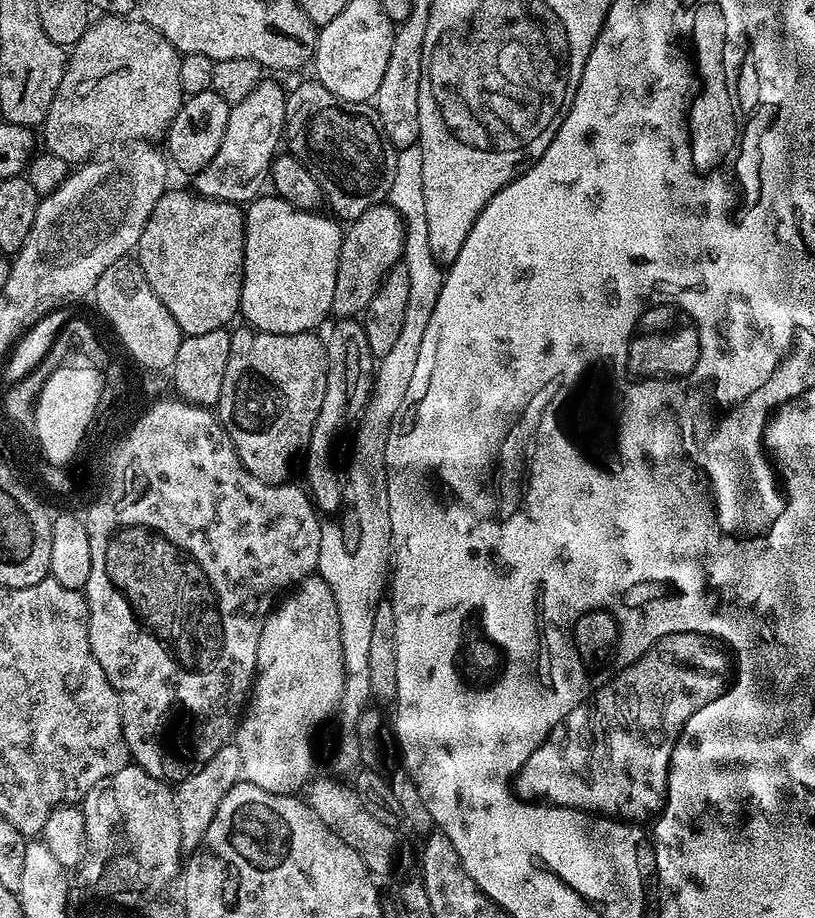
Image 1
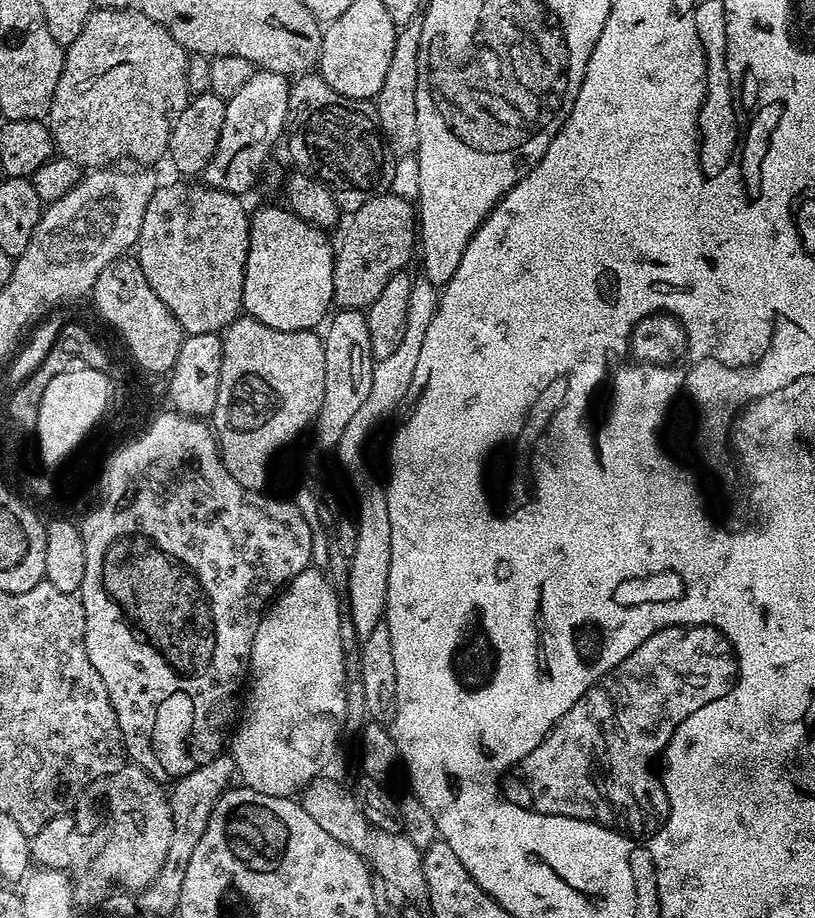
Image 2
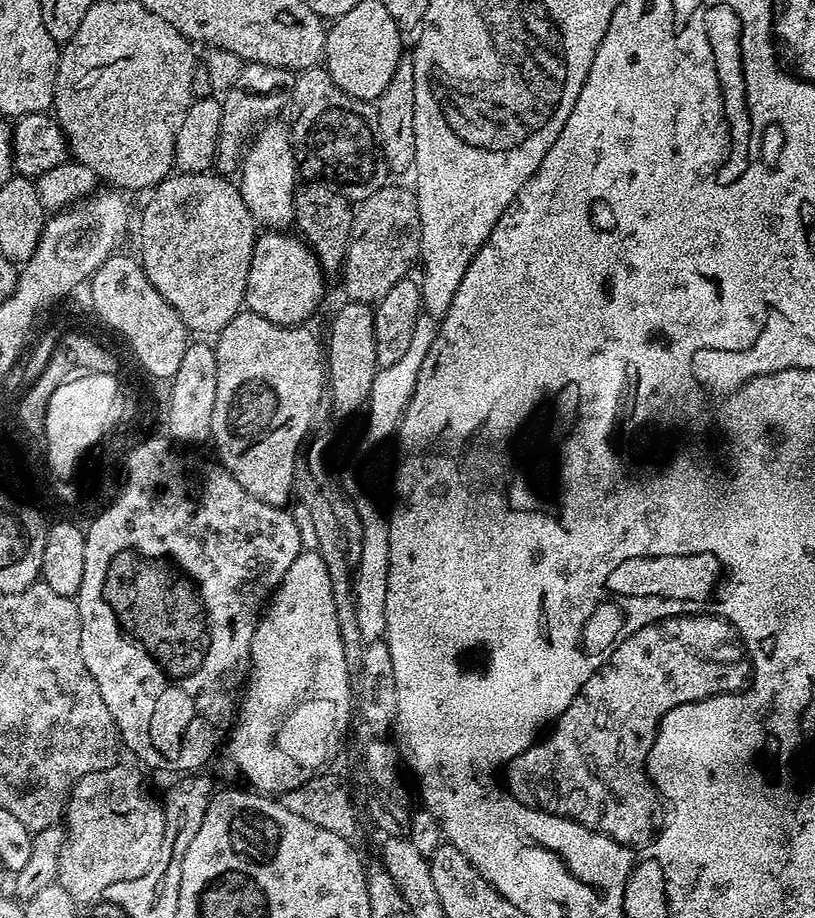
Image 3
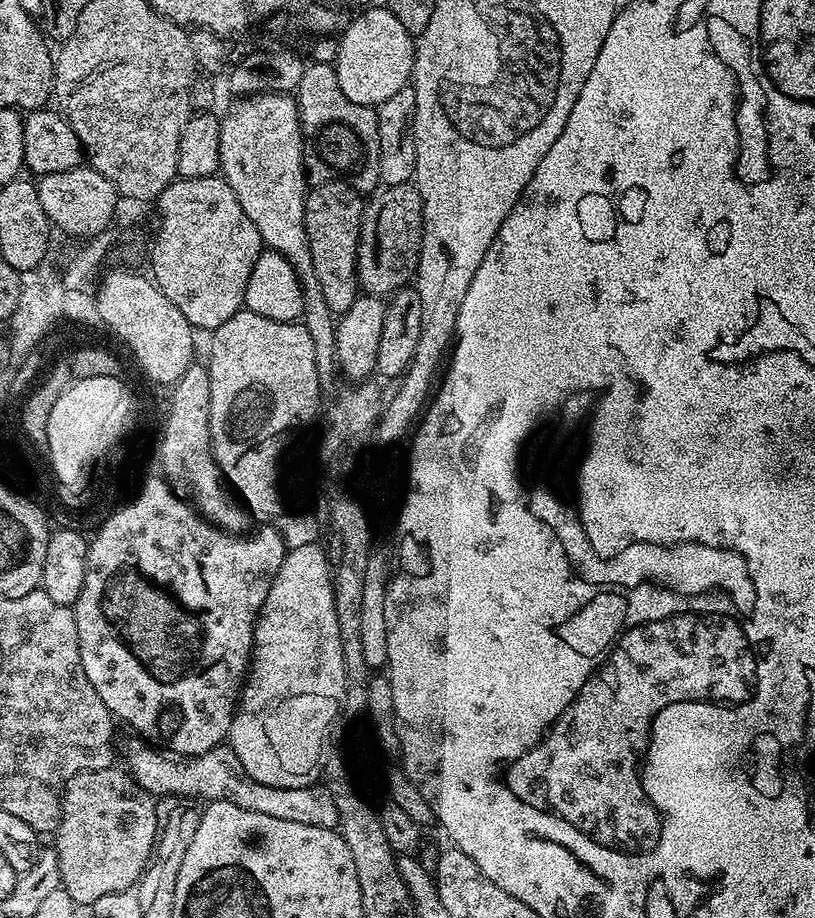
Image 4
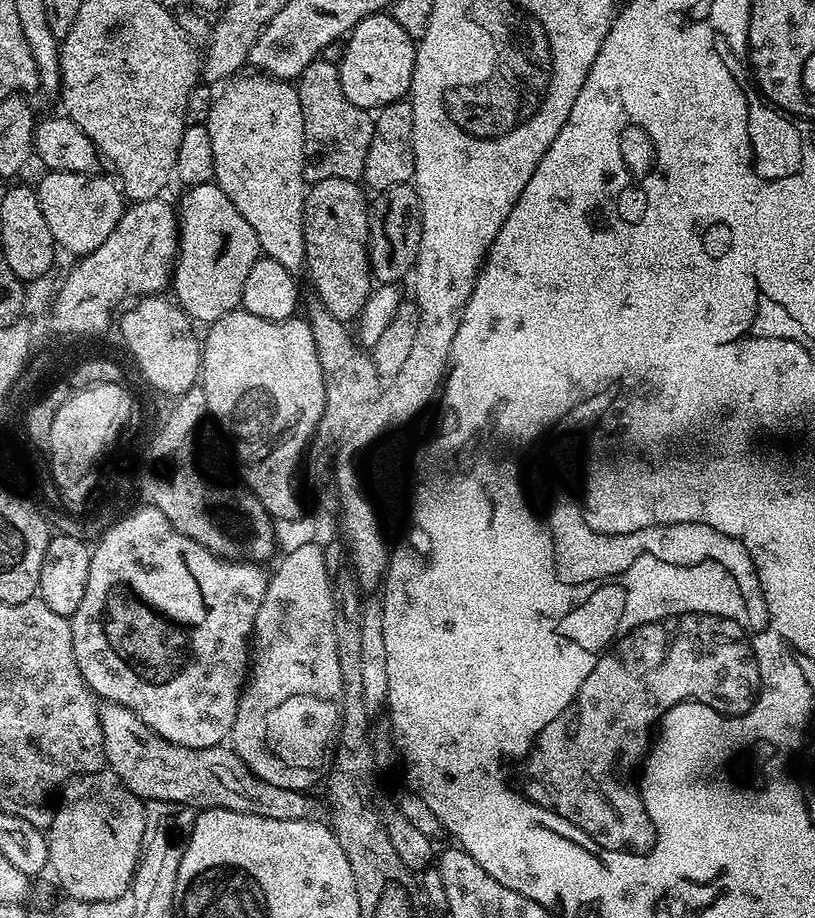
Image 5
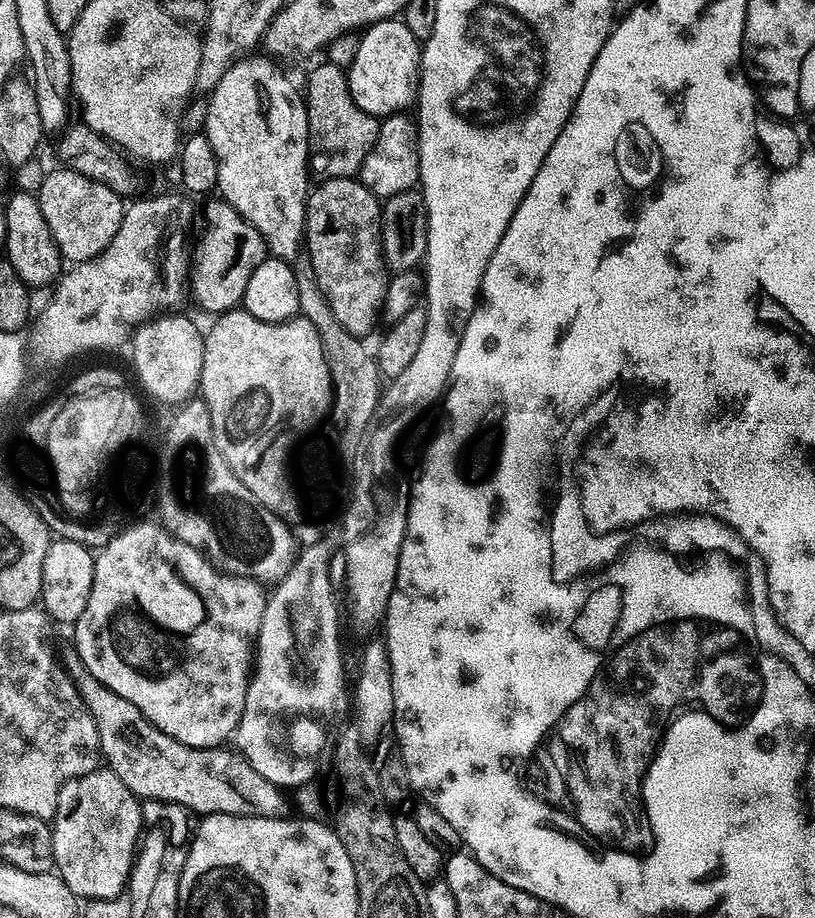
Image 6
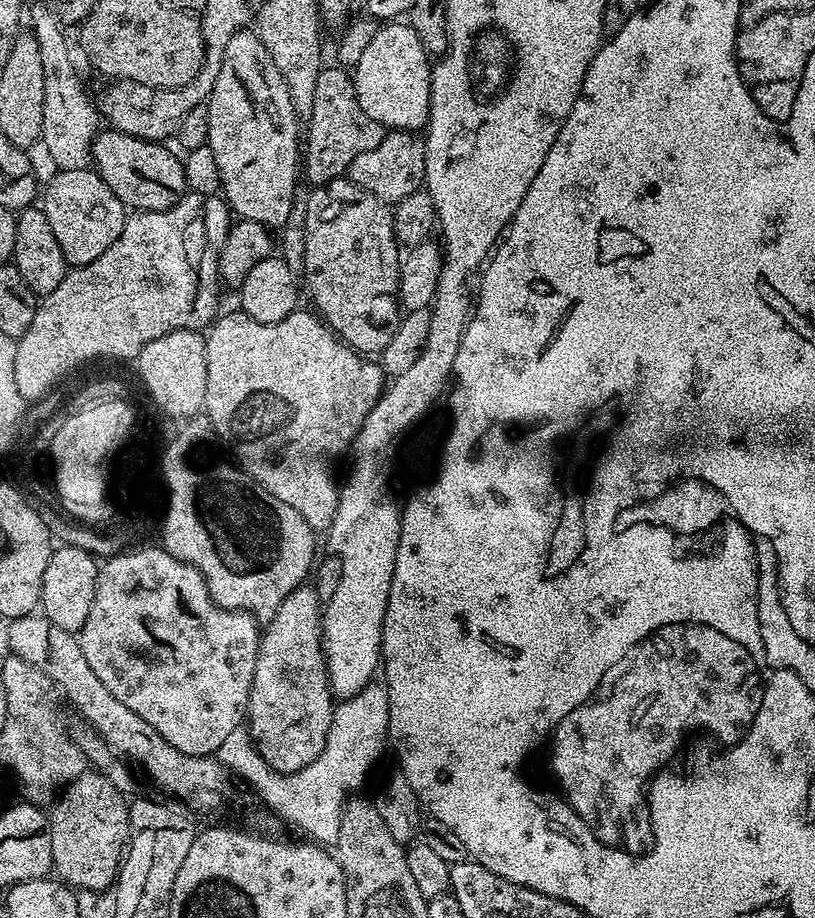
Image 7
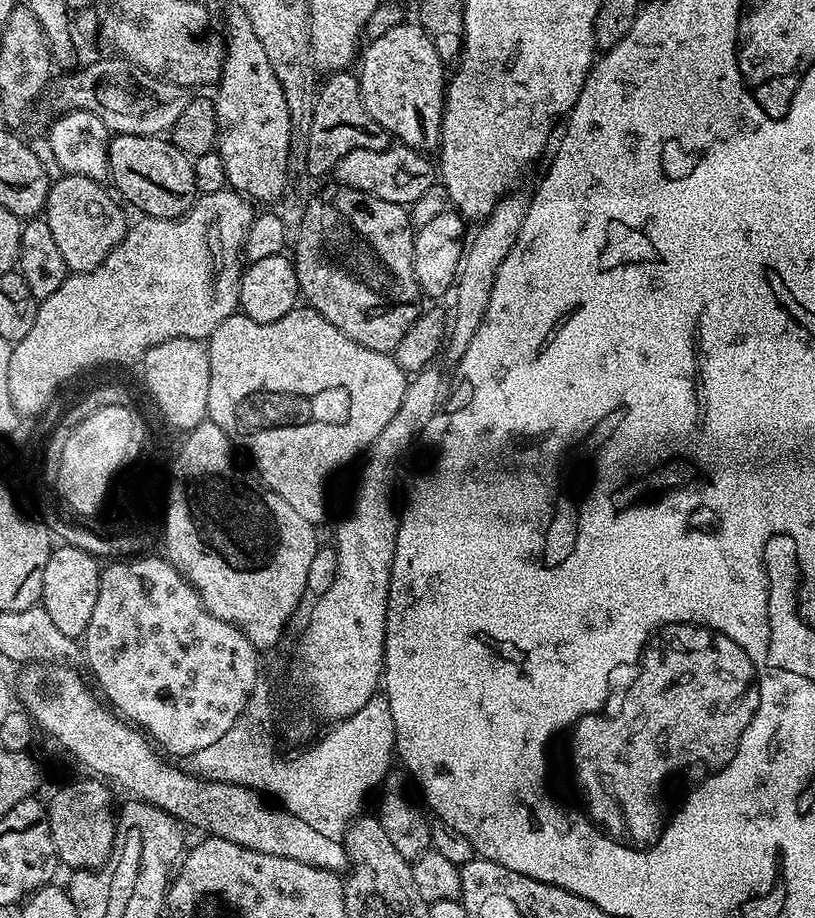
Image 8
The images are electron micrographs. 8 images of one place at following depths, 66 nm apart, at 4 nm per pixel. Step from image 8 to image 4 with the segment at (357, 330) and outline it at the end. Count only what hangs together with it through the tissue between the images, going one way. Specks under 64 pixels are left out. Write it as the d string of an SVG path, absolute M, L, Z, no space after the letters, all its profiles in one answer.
M328 180L316 189L313 187L304 197L305 234L314 262L314 274L318 276L323 297L333 314L345 312L358 297L356 248L365 205L359 194L340 180Z

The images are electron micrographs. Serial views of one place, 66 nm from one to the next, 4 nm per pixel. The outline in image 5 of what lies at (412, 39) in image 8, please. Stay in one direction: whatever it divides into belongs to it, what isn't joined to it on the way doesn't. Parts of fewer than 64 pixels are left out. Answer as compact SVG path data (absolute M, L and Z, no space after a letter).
M390 14L368 16L352 29L342 48L338 67L342 90L354 106L383 109L409 95L416 65L416 44Z

